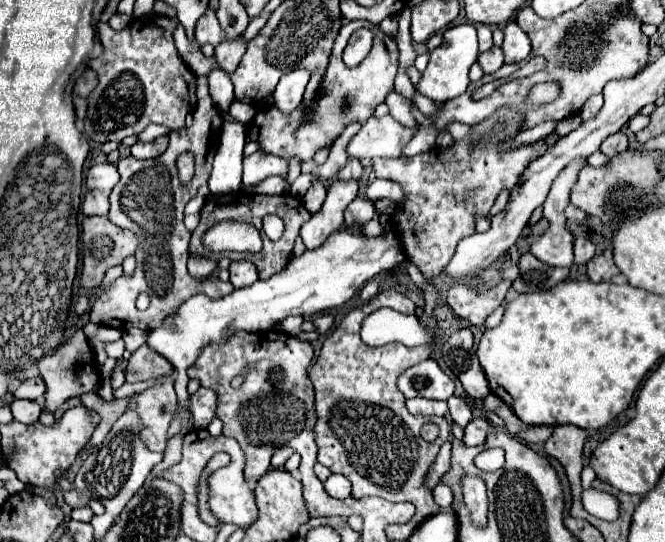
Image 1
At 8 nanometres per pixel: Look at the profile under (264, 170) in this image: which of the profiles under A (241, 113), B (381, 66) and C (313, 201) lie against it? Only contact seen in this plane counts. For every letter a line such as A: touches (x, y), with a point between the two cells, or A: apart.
A: apart
B: touches (275, 155)
C: apart

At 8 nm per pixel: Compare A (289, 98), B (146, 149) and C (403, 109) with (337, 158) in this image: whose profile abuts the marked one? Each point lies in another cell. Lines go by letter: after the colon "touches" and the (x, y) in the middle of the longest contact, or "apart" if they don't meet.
A: apart
B: apart
C: apart

